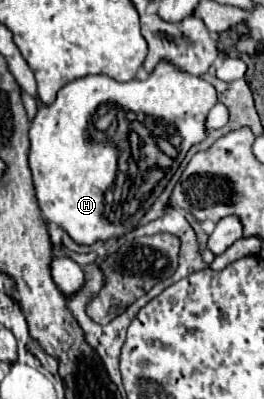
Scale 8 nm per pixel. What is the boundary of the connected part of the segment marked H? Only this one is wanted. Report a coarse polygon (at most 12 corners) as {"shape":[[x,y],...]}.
{"shape":[[161,62],[63,86],[29,128],[37,204],[81,246],[129,234],[157,186],[113,186],[105,102],[207,138],[217,92]]}

